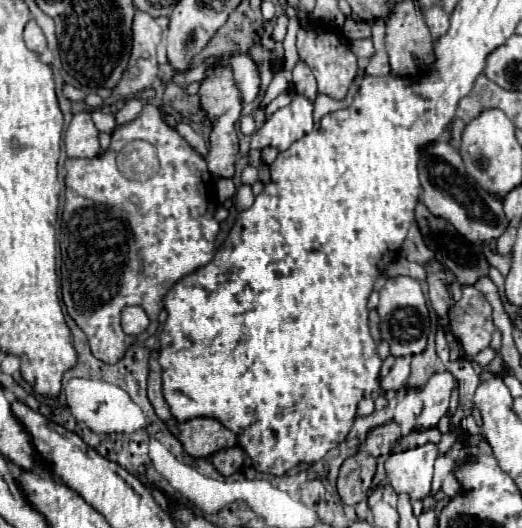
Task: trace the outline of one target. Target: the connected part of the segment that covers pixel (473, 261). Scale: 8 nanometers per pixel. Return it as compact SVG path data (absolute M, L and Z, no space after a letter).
M419 202L417 208L415 208L415 220L417 220L417 224L419 224L423 242L435 252L435 258L437 258L447 270L451 270L451 272L455 274L455 278L459 280L459 284L471 286L473 282L477 282L477 278L489 274L489 262L487 262L487 258L483 256L481 248L477 248L475 244L467 242L447 220L433 216L433 214L427 210L427 206L425 206L423 202Z

